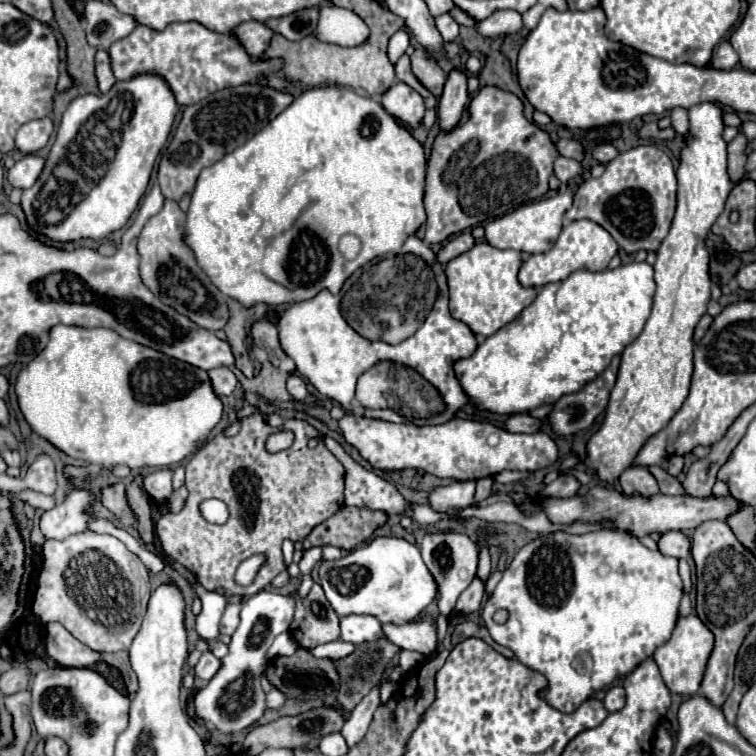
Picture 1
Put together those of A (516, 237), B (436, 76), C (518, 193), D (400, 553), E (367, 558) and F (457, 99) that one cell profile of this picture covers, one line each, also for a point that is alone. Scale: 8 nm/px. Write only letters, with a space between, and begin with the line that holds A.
A
B
C
D E
F

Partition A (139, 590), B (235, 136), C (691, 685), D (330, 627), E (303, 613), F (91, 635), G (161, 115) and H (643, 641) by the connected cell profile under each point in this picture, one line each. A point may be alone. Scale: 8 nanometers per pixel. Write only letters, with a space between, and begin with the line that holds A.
A F
B
C
D E
G
H

